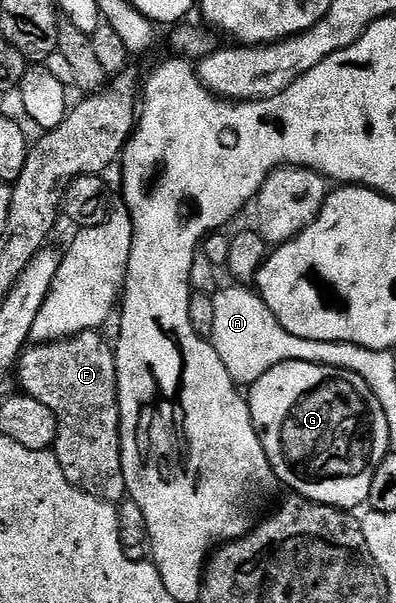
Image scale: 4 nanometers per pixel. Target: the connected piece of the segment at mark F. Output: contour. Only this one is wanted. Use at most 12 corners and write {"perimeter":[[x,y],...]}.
{"perimeter":[[98,330],[31,343],[21,391],[52,410],[64,478],[127,495],[118,375]]}

